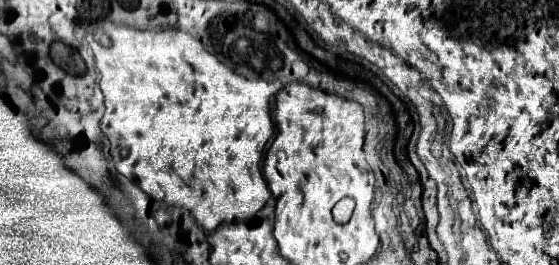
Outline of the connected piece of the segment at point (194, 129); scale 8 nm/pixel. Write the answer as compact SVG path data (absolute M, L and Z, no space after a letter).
M111 24L107 34L111 36L113 46L105 48L105 46L95 42L95 44L91 44L91 48L93 48L93 54L95 54L97 70L101 74L101 84L99 86L105 94L105 106L107 106L107 112L101 120L101 130L111 142L111 158L113 158L113 164L115 164L117 172L121 172L131 182L135 182L149 198L153 198L157 202L165 202L169 206L187 208L193 214L193 218L197 220L197 224L207 232L215 230L219 224L241 222L241 220L247 220L247 218L255 216L271 196L271 192L267 188L267 182L261 174L261 162L263 162L263 154L265 154L267 144L275 134L275 124L271 120L273 118L271 110L273 110L273 98L283 88L283 84L281 82L267 82L267 80L247 80L247 78L239 76L237 72L233 72L231 68L221 64L213 54L209 54L203 48L199 38L195 38L189 32L183 32L179 28L137 30L137 28L131 28L131 26Z

